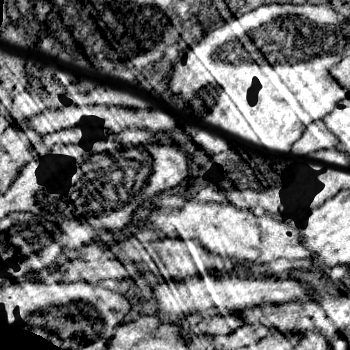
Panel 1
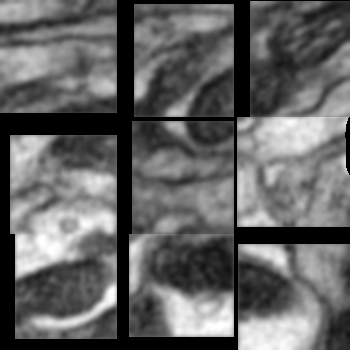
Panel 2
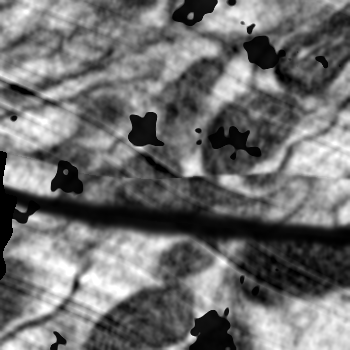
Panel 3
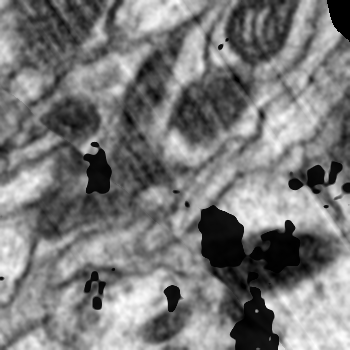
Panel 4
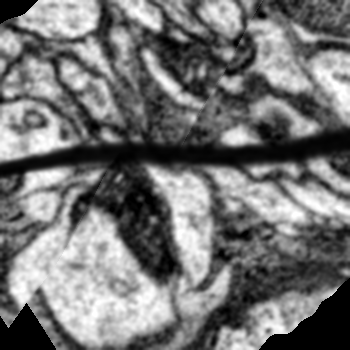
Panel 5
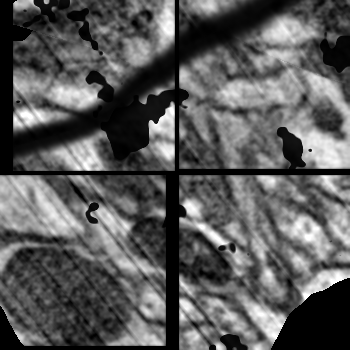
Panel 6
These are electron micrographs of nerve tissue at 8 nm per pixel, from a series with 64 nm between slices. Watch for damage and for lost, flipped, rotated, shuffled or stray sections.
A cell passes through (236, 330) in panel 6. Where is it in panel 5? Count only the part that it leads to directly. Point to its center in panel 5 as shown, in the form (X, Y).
(170, 0)

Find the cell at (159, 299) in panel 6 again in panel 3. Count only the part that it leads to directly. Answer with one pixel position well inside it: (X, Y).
(77, 47)

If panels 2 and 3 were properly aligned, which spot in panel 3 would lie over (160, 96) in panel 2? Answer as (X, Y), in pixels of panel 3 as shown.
(173, 139)

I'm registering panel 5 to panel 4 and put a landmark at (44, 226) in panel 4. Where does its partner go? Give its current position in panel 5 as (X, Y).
(114, 46)

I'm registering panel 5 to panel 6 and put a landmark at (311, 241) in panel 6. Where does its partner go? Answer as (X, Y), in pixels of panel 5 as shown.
(70, 64)

